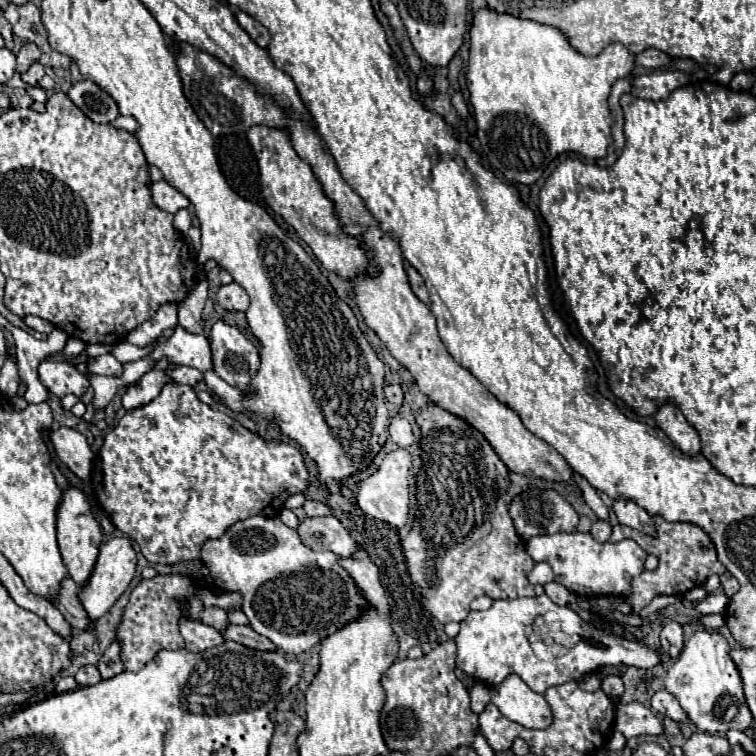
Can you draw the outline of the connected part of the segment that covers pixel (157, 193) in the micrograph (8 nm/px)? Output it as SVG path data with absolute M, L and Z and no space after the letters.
M160 180L160 182L152 182L150 186L150 192L152 192L152 200L158 208L166 210L166 212L178 212L180 208L188 208L190 200L180 192L176 190L174 186L170 186L166 180Z

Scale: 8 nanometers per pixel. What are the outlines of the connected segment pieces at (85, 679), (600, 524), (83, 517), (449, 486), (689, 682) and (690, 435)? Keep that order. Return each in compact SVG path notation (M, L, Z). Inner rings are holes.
M82 666L76 674L74 674L76 682L80 686L92 686L92 684L98 684L100 682L100 672L96 666Z
M596 520L596 522L592 524L590 534L592 534L598 542L606 542L606 540L610 538L610 534L612 534L612 526L610 526L610 522L606 522L606 520Z
M74 486L66 488L62 494L62 500L56 510L56 528L58 528L58 544L60 544L60 554L64 558L64 564L68 568L68 574L74 578L78 586L84 586L94 564L98 558L98 546L102 542L102 530L98 522L92 516L90 502L86 494Z
M426 406L416 416L422 428L422 474L418 480L418 510L412 528L412 537L401 542L408 574L422 590L422 602L426 610L440 622L462 622L470 612L470 602L478 596L490 596L494 600L516 600L540 596L542 586L528 582L528 572L534 560L526 552L526 542L516 534L508 516L506 502L500 500L500 492L506 488L508 468L496 456L486 438L468 426L464 420L444 412L438 406Z
M698 630L688 640L680 658L666 672L666 690L680 702L688 718L702 732L726 734L726 730L746 730L752 724L746 706L742 678L730 658L728 640L714 630Z
M664 404L654 414L654 420L658 428L686 454L696 456L702 452L702 440L694 426L690 426L684 418L684 414L674 404Z

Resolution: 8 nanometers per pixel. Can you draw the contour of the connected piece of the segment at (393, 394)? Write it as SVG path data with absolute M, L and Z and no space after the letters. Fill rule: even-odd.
M388 384L388 386L384 388L384 392L386 392L386 400L388 400L388 402L392 402L392 404L396 404L396 406L402 404L404 392L402 392L400 384Z

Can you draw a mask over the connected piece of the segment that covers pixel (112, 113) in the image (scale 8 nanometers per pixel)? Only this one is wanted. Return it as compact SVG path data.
M92 80L76 82L68 90L68 96L90 120L94 120L98 124L112 122L120 114L114 98Z

